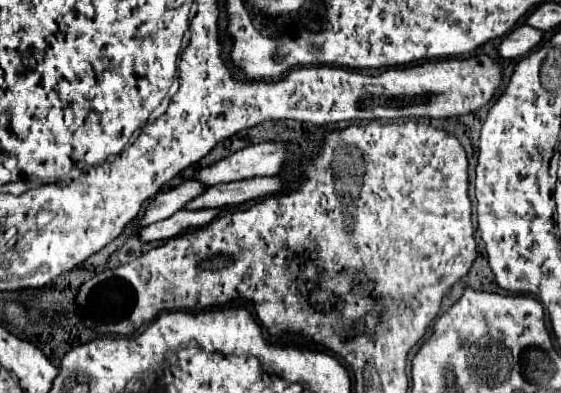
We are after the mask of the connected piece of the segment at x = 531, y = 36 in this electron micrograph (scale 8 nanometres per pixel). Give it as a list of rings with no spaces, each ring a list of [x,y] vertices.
[[[529,25],[515,27],[509,35],[505,35],[497,47],[499,59],[515,59],[527,55],[531,49],[535,49],[543,39],[543,33],[539,29],[533,29]]]

